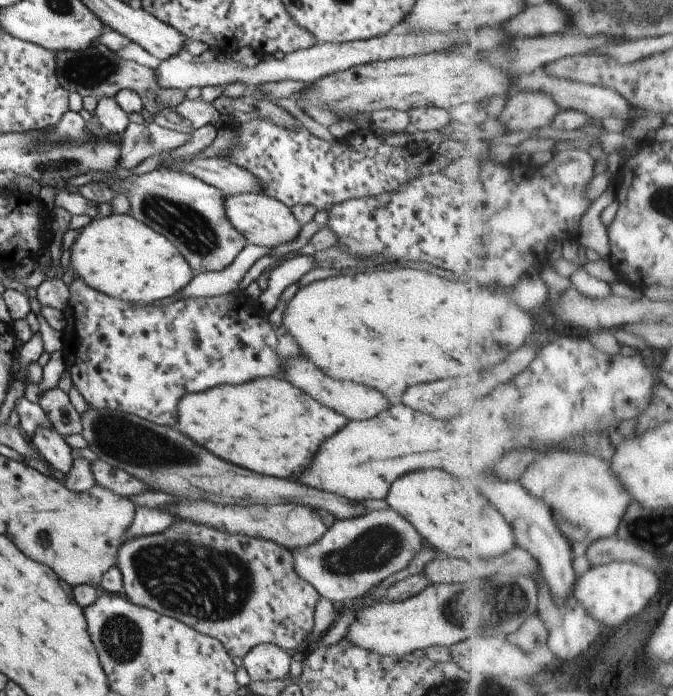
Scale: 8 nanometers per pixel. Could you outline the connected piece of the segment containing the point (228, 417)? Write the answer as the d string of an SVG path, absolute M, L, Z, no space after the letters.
M259 378L239 386L219 384L197 394L187 394L179 400L176 414L173 429L217 458L277 478L293 476L305 468L317 446L348 421L281 378Z

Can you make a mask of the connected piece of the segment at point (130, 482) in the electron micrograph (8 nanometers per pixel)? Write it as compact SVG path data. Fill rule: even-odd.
M95 459L91 461L89 468L95 484L119 496L131 496L131 494L137 494L137 492L152 490L146 484L135 480L126 472L105 464L102 460Z

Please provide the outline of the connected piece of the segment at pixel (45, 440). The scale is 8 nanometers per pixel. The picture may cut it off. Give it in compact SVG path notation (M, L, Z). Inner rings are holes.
M39 427L31 435L30 443L51 467L63 473L69 470L72 465L70 448L55 429Z

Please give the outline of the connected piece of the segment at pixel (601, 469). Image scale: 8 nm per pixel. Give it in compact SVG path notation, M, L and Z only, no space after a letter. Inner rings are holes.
M551 451L550 453L544 453L542 456L537 456L531 463L531 466L529 466L529 470L519 478L519 481L533 496L542 500L552 510L554 521L556 522L558 529L567 537L567 540L571 544L579 542L587 543L588 541L596 541L605 537L615 537L615 532L621 530L621 527L619 527L618 524L621 524L623 515L626 515L627 506L631 504L631 501L634 501L634 498L630 495L630 490L627 490L626 485L623 486L621 477L613 478L611 472L610 464L601 458L597 458L597 456L591 456L591 454L567 454L567 452Z

